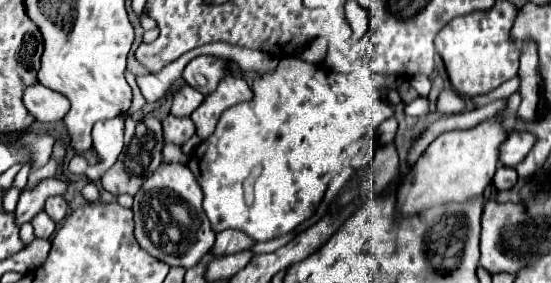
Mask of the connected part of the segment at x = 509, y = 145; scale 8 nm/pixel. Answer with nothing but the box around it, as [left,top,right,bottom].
[501,131,535,167]

